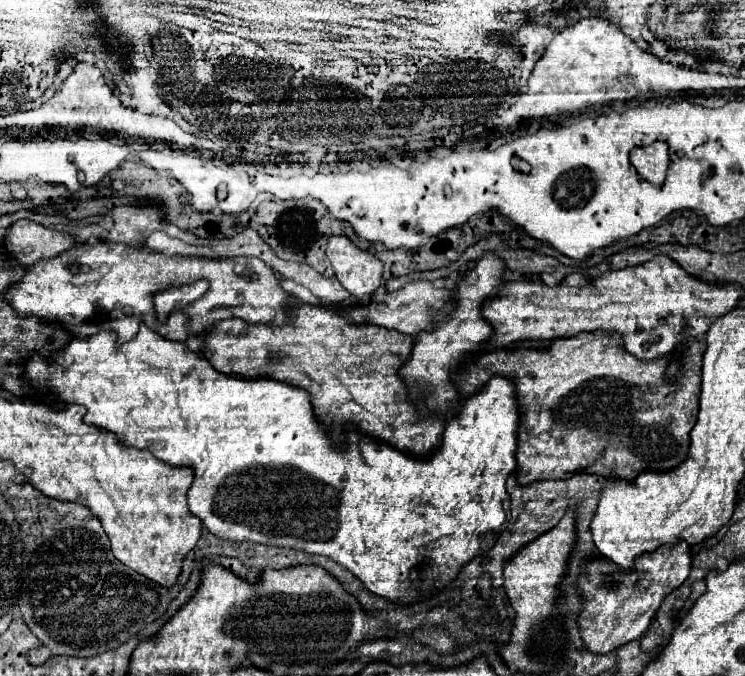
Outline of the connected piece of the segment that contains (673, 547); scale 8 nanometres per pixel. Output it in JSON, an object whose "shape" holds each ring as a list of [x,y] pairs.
{"shape":[[[686,542],[668,544],[650,554],[650,570],[644,574],[642,584],[636,572],[626,572],[606,558],[592,558],[586,566],[586,580],[580,578],[578,586],[584,592],[584,610],[580,616],[580,634],[590,652],[608,654],[640,638],[658,612],[662,600],[676,590],[690,574],[690,546]]]}

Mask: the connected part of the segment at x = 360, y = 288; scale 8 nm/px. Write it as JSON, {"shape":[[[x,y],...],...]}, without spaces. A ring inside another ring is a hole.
{"shape":[[[330,236],[326,256],[334,268],[334,276],[356,298],[372,294],[382,280],[382,262],[356,248],[346,236]]]}

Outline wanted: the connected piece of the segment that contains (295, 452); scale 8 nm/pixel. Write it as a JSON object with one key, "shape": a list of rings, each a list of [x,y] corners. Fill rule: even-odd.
{"shape":[[[144,324],[140,326],[140,332],[124,344],[116,344],[116,338],[112,332],[100,332],[88,338],[74,338],[70,344],[66,344],[64,350],[56,352],[50,360],[44,360],[40,356],[34,356],[32,360],[26,362],[26,372],[24,378],[34,384],[36,390],[40,388],[50,388],[50,392],[54,396],[58,396],[60,402],[66,404],[82,404],[86,406],[86,422],[112,432],[116,436],[116,440],[122,446],[130,446],[130,448],[138,448],[138,450],[150,450],[158,460],[172,464],[172,466],[184,466],[184,468],[192,468],[194,470],[194,482],[192,488],[188,492],[188,506],[190,512],[194,516],[198,516],[202,520],[202,524],[218,538],[226,538],[226,540],[250,540],[250,542],[258,542],[258,544],[266,544],[266,546],[286,546],[286,548],[300,548],[304,552],[310,554],[324,554],[332,560],[336,560],[338,564],[342,564],[344,568],[348,568],[356,578],[362,580],[362,584],[390,600],[390,602],[398,602],[398,604],[416,604],[422,602],[426,598],[436,596],[440,590],[444,590],[456,576],[458,572],[476,556],[486,554],[496,538],[504,532],[506,524],[508,524],[508,516],[510,516],[510,496],[506,492],[506,478],[514,472],[516,468],[516,430],[518,430],[518,408],[516,408],[516,396],[514,396],[514,384],[510,384],[510,380],[506,378],[498,378],[494,376],[484,390],[480,390],[478,394],[470,396],[460,410],[446,422],[446,430],[444,430],[444,440],[442,446],[430,454],[428,458],[408,458],[402,456],[402,452],[394,452],[394,448],[386,448],[384,444],[372,444],[372,440],[368,440],[366,436],[354,436],[354,432],[346,432],[346,446],[348,448],[334,448],[330,444],[330,440],[326,440],[326,432],[322,432],[318,418],[312,412],[312,404],[310,404],[310,396],[302,390],[302,388],[294,388],[276,380],[268,380],[268,378],[258,378],[258,380],[238,380],[232,376],[224,376],[220,372],[216,372],[210,362],[206,362],[204,358],[200,358],[200,354],[192,352],[184,342],[172,342],[166,340],[162,336],[158,336],[156,332],[152,332],[150,328],[146,328]],[[412,570],[420,572],[420,584],[414,586],[410,580],[410,572]]]}

